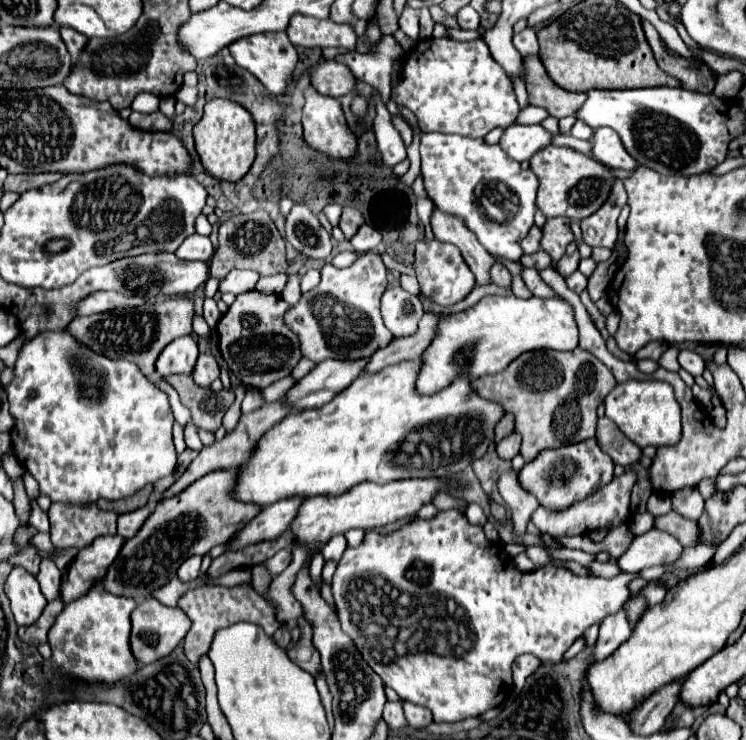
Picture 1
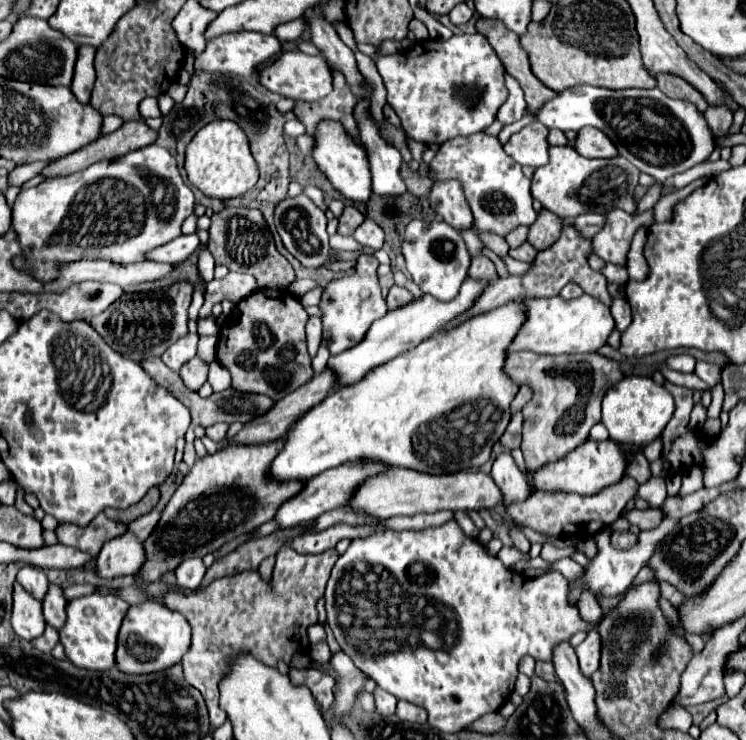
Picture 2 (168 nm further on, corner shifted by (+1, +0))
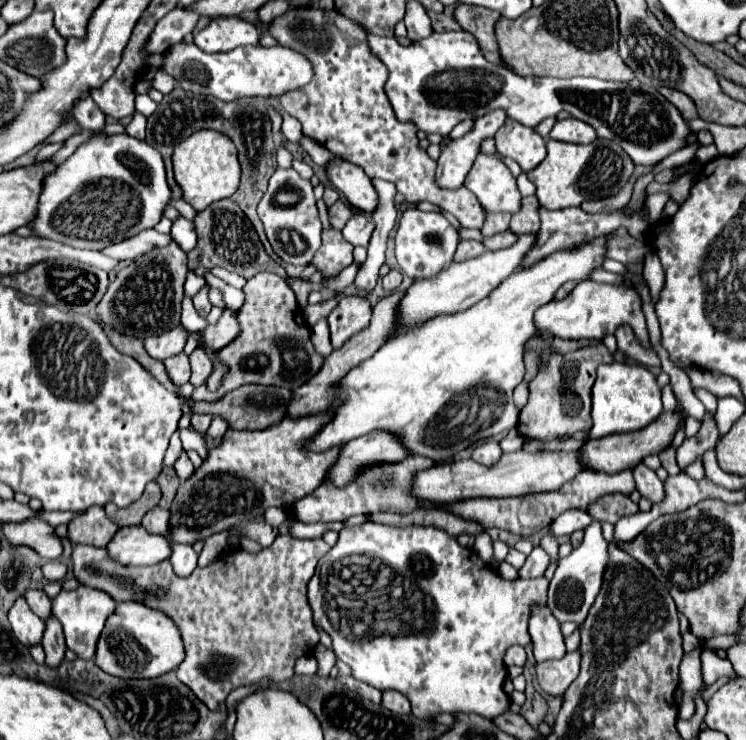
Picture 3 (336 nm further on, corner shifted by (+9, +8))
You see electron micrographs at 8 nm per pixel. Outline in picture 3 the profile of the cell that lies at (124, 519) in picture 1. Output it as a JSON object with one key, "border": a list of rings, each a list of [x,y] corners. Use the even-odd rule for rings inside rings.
{"border":[[[160,506],[152,508],[150,512],[144,514],[140,524],[152,534],[164,534],[166,536],[168,534],[168,510],[162,510]]]}

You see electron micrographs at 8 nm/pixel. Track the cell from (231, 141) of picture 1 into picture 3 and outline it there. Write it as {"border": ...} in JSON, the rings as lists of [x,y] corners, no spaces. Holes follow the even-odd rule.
{"border":[[[200,130],[182,140],[172,154],[174,178],[184,192],[184,200],[190,202],[198,212],[208,204],[230,198],[240,184],[240,162],[236,146],[228,136],[216,130]]]}

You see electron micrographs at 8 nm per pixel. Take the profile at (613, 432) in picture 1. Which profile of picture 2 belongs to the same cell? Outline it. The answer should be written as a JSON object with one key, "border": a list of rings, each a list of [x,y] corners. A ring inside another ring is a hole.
{"border":[[[634,454],[634,456],[630,458],[626,476],[634,478],[638,484],[648,482],[648,478],[650,478],[652,474],[650,474],[650,464],[648,464],[648,460],[644,458],[644,454]]]}

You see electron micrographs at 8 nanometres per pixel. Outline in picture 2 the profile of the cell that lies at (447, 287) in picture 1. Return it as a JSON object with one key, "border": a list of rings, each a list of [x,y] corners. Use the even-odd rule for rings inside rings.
{"border":[[[412,220],[406,226],[404,232],[404,242],[402,242],[402,254],[406,258],[406,268],[414,280],[414,284],[424,292],[432,294],[434,298],[446,302],[456,296],[460,290],[460,284],[468,276],[468,266],[470,266],[470,254],[468,248],[450,224],[442,220]]]}

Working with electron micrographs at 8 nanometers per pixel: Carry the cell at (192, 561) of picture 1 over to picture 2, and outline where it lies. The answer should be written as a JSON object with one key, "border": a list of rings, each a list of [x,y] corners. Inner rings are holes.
{"border":[[[192,558],[192,560],[184,560],[174,572],[178,578],[178,586],[196,590],[204,578],[206,566],[202,564],[202,558]]]}

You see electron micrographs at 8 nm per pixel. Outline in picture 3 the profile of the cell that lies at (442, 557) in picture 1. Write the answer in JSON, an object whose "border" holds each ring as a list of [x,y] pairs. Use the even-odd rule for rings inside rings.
{"border":[[[364,522],[358,526],[344,526],[340,530],[340,538],[338,538],[336,546],[330,548],[330,552],[324,556],[324,560],[320,560],[320,568],[316,570],[316,574],[308,582],[308,600],[310,600],[310,606],[314,610],[314,622],[318,626],[322,626],[332,636],[332,648],[334,648],[336,656],[352,668],[352,676],[356,680],[372,684],[380,690],[402,692],[412,702],[412,714],[420,720],[432,720],[434,716],[438,716],[442,712],[450,712],[450,714],[460,714],[460,712],[470,714],[472,712],[472,714],[478,714],[484,718],[494,718],[494,716],[506,712],[508,704],[510,704],[508,694],[502,690],[502,684],[508,676],[508,670],[504,664],[504,652],[510,646],[516,646],[516,644],[526,646],[532,642],[532,638],[528,634],[530,612],[532,612],[532,606],[546,606],[548,584],[550,584],[550,580],[544,576],[532,578],[532,580],[522,580],[522,578],[504,580],[476,552],[460,546],[456,542],[456,538],[448,536],[448,532],[444,532],[442,528],[424,528],[424,526],[396,528],[396,526]]]}

